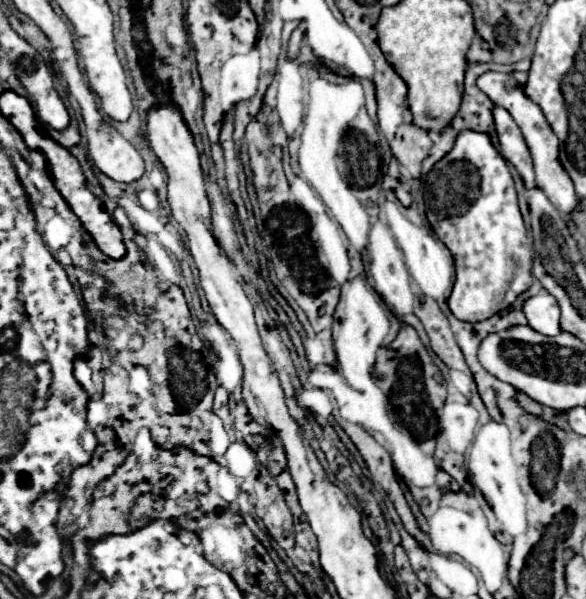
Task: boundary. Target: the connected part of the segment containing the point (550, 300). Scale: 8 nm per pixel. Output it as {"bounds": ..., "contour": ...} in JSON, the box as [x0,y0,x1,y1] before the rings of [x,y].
{"bounds":[524,291,560,335],"contour":[[[540,291],[524,303],[524,315],[528,325],[542,335],[558,335],[560,333],[560,307],[548,291]]]}

